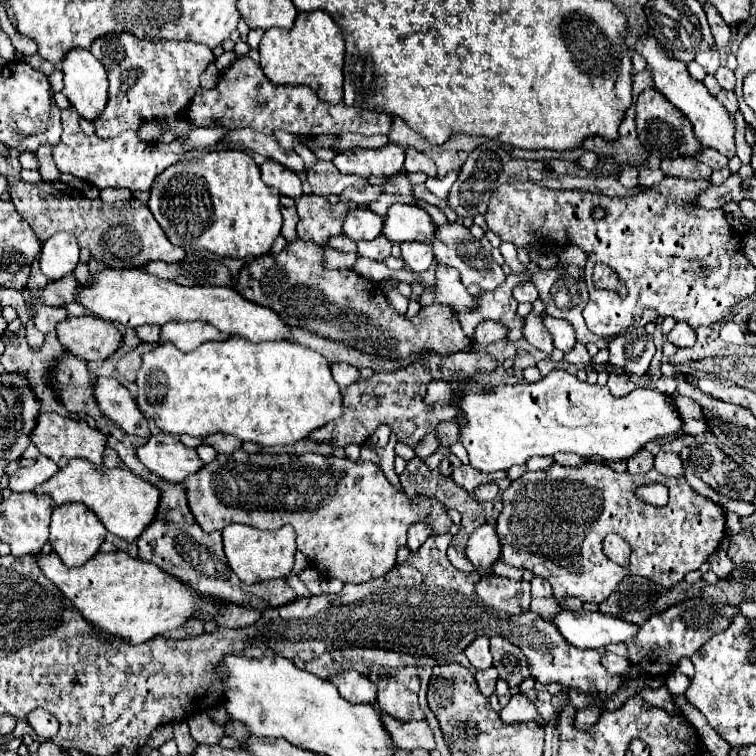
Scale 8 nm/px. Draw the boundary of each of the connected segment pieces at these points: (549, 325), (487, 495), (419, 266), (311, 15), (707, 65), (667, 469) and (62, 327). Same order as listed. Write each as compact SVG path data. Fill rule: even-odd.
M547 316L547 318L543 320L543 326L545 326L545 330L551 334L553 344L555 344L557 350L569 352L569 350L575 346L577 336L575 336L573 326L571 326L569 322L565 322L565 320L555 320L555 318L549 318L549 316Z
M489 482L489 484L485 484L485 486L475 490L477 500L493 500L497 494L499 494L499 488L497 488L495 482Z
M405 242L401 244L401 252L403 252L405 266L419 274L425 272L435 260L431 252L431 244L425 244L425 242Z
M323 10L301 12L291 30L271 28L259 44L261 68L273 84L305 84L311 86L325 102L337 104L343 100L343 32Z
M711 48L707 52L699 52L695 60L705 68L707 74L715 74L719 68L719 52L715 48Z
M669 452L655 454L655 470L665 476L683 476L685 472L679 454L669 454Z
M69 316L57 324L61 346L79 360L107 360L121 346L121 332L113 322L95 316Z

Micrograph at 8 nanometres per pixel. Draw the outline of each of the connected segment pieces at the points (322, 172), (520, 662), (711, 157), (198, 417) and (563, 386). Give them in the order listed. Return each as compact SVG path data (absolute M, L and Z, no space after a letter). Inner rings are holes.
M319 160L311 168L307 182L311 184L311 190L315 194L321 194L321 196L333 196L333 194L339 196L349 186L355 186L355 188L363 190L369 184L365 178L347 176L347 174L337 172L337 168L331 162L323 162L323 160Z
M501 636L491 638L491 654L493 654L493 666L499 672L499 678L505 680L511 688L519 686L525 678L531 676L525 654L509 640Z
M701 148L695 156L693 156L697 162L703 162L703 164L707 164L709 168L713 168L713 170L717 170L717 168L723 168L723 166L727 166L727 162L729 162L729 158L727 156L721 156L715 148Z
M231 336L223 342L205 342L201 344L197 350L191 350L191 352L181 352L177 346L173 344L161 344L157 346L155 350L147 352L143 356L143 366L137 374L137 386L139 386L139 392L137 392L137 406L141 408L141 412L147 416L147 418L153 418L157 422L157 426L165 432L165 434L189 434L189 436L207 436L207 434L215 434L215 432L221 432L221 434L231 434L231 436L237 436L239 440L249 440L249 442L255 442L259 446L279 446L279 444L295 444L303 438L309 436L309 432L313 432L315 428L321 428L323 424L335 420L341 416L341 408L343 408L343 396L341 396L341 390L339 390L339 384L333 380L333 374L331 374L331 366L327 362L325 356L321 356L319 352L311 350L311 348L305 348L301 344L295 344L295 342L289 342L289 340L281 340L281 342L261 342L261 344L253 344L249 340L245 340L243 336Z
M563 368L551 370L545 378L533 384L517 382L517 384L479 384L467 380L465 390L457 396L453 392L453 384L447 380L431 380L425 396L425 404L433 408L435 404L455 406L459 416L465 414L465 422L455 422L459 428L459 442L465 446L469 464L481 472L497 472L509 470L513 464L525 464L531 456L553 456L557 452L575 452L581 456L601 456L605 460L627 460L635 452L639 452L649 440L673 436L683 428L681 414L673 404L673 396L637 388L627 396L615 398L607 386L587 384L577 380L577 376L569 374Z

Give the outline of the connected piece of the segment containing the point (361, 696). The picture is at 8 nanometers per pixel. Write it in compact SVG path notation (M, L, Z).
M349 670L349 672L341 672L341 674L333 674L333 676L329 676L329 680L337 686L339 694L345 700L349 700L353 704L363 702L363 704L373 704L375 706L377 688L367 676L355 672L355 670Z

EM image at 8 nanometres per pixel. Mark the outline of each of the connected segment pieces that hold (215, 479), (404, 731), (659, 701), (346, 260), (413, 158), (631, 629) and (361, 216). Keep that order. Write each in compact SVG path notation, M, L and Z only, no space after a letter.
M237 450L237 452L231 452L231 454L219 454L215 462L207 464L203 470L199 470L197 474L189 476L189 480L183 482L187 492L189 492L189 508L195 516L195 520L199 522L199 526L205 530L205 532L213 532L213 530L223 530L227 524L233 524L233 522L239 522L239 524L249 524L249 526L255 526L255 528L261 528L261 530L275 530L275 528L281 528L285 524L291 524L297 532L297 546L299 550L311 560L315 562L317 570L327 576L327 578L337 578L341 582L349 582L349 584L363 584L367 580L373 580L373 578L381 578L385 576L385 572L389 572L389 568L393 568L393 562L397 558L397 550L403 548L407 544L407 530L409 526L417 524L417 522L423 522L431 528L431 534L445 534L449 532L451 528L451 518L447 514L447 508L439 502L439 500L433 500L433 498L427 498L427 496L415 496L411 498L407 492L395 488L387 476L383 474L383 470L373 464L373 462L353 462L349 458L335 458L335 456L321 456L321 454L301 454L301 456L295 456L295 454L265 454L265 452L259 452L259 454L247 454L243 450Z
M381 712L381 718L385 724L385 730L389 732L389 736L393 736L393 744L397 744L397 748L403 748L403 750L415 750L415 748L433 750L435 748L435 740L431 730L427 728L427 720L401 722L391 718L385 712Z
M661 686L661 688L657 688L657 690L653 690L653 688L645 688L641 691L641 697L649 704L667 710L669 714L679 714L677 708L673 706L673 702L671 702L671 694L669 694L669 690L667 690L665 686Z
M331 246L323 248L323 256L325 256L327 268L351 268L357 260L357 254L345 254L345 252L333 250Z
M407 148L407 158L405 158L405 170L407 172L425 172L427 176L435 176L435 164L429 160L429 156L417 152L415 148Z
M563 610L555 616L553 624L563 634L563 638L577 648L605 648L607 644L633 640L637 636L637 624L629 624L625 620L617 620L613 616L605 616L601 612L585 612L585 610Z
M353 210L347 214L343 224L343 234L357 240L373 240L381 234L383 216L371 212L371 210Z

